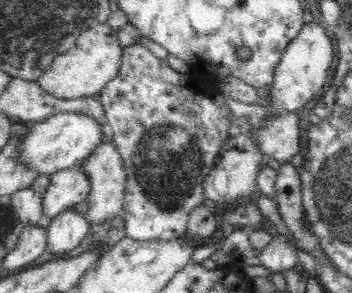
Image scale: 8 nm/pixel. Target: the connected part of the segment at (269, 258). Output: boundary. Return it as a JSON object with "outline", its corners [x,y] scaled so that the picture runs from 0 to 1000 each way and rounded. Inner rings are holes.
{"outline":[[[781,799],[776,826],[739,860],[739,891],[744,908],[770,922],[773,932],[830,922],[849,894],[841,846],[793,799]]]}

